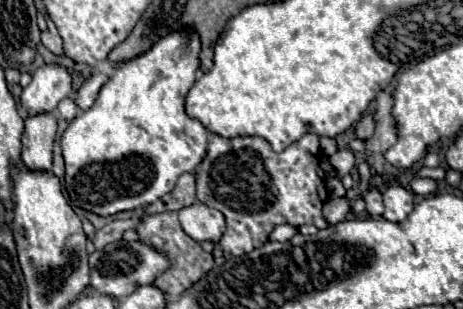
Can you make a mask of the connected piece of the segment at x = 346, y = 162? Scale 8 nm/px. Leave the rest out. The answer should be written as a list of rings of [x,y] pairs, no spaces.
[[[350,148],[338,150],[336,154],[330,156],[330,162],[332,162],[332,166],[336,168],[338,178],[342,178],[342,176],[346,176],[346,174],[354,168],[354,152],[352,152]]]

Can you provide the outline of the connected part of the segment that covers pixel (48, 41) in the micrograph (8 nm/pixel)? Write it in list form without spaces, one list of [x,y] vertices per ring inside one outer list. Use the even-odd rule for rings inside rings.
[[[48,18],[46,20],[46,24],[48,24],[48,30],[46,32],[42,32],[42,44],[50,50],[50,52],[54,52],[54,54],[62,54],[62,42],[60,42],[60,36],[58,36],[58,30],[54,28],[54,22]]]

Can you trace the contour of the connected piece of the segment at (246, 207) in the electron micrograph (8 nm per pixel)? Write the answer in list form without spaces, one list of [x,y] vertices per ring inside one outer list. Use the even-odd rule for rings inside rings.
[[[214,134],[210,138],[208,154],[196,168],[196,196],[206,206],[224,214],[226,230],[220,238],[224,252],[242,256],[262,246],[278,224],[328,226],[322,218],[322,204],[328,200],[328,190],[326,182],[318,176],[320,144],[316,134],[306,134],[280,154],[256,136],[222,140]]]

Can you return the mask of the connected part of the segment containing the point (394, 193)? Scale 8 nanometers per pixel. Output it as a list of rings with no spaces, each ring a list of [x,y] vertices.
[[[388,184],[382,190],[382,194],[384,194],[384,206],[386,206],[386,212],[384,212],[386,220],[398,222],[398,220],[404,220],[412,212],[414,194],[410,190],[406,190],[404,186]]]

